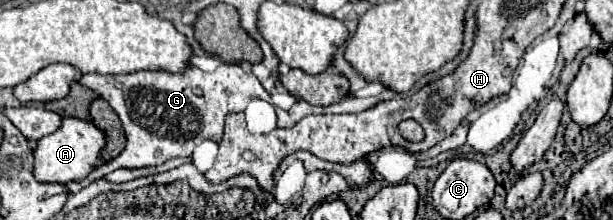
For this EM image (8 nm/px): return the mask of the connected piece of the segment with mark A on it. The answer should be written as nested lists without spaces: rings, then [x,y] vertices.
[[[63,118],[61,126],[53,134],[37,140],[37,146],[33,150],[33,176],[37,178],[37,182],[79,182],[95,168],[97,156],[103,150],[103,146],[105,136],[97,126],[93,126],[91,122],[83,122],[79,118]]]

